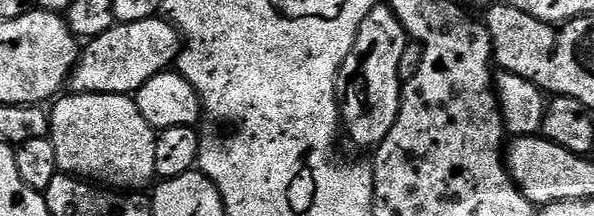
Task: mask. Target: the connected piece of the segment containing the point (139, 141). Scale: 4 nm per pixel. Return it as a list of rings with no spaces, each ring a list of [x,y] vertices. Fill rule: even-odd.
[[[99,92],[66,95],[59,95],[49,109],[49,137],[56,146],[59,173],[130,194],[149,189],[156,180],[158,137],[156,129],[140,114],[137,99]]]

